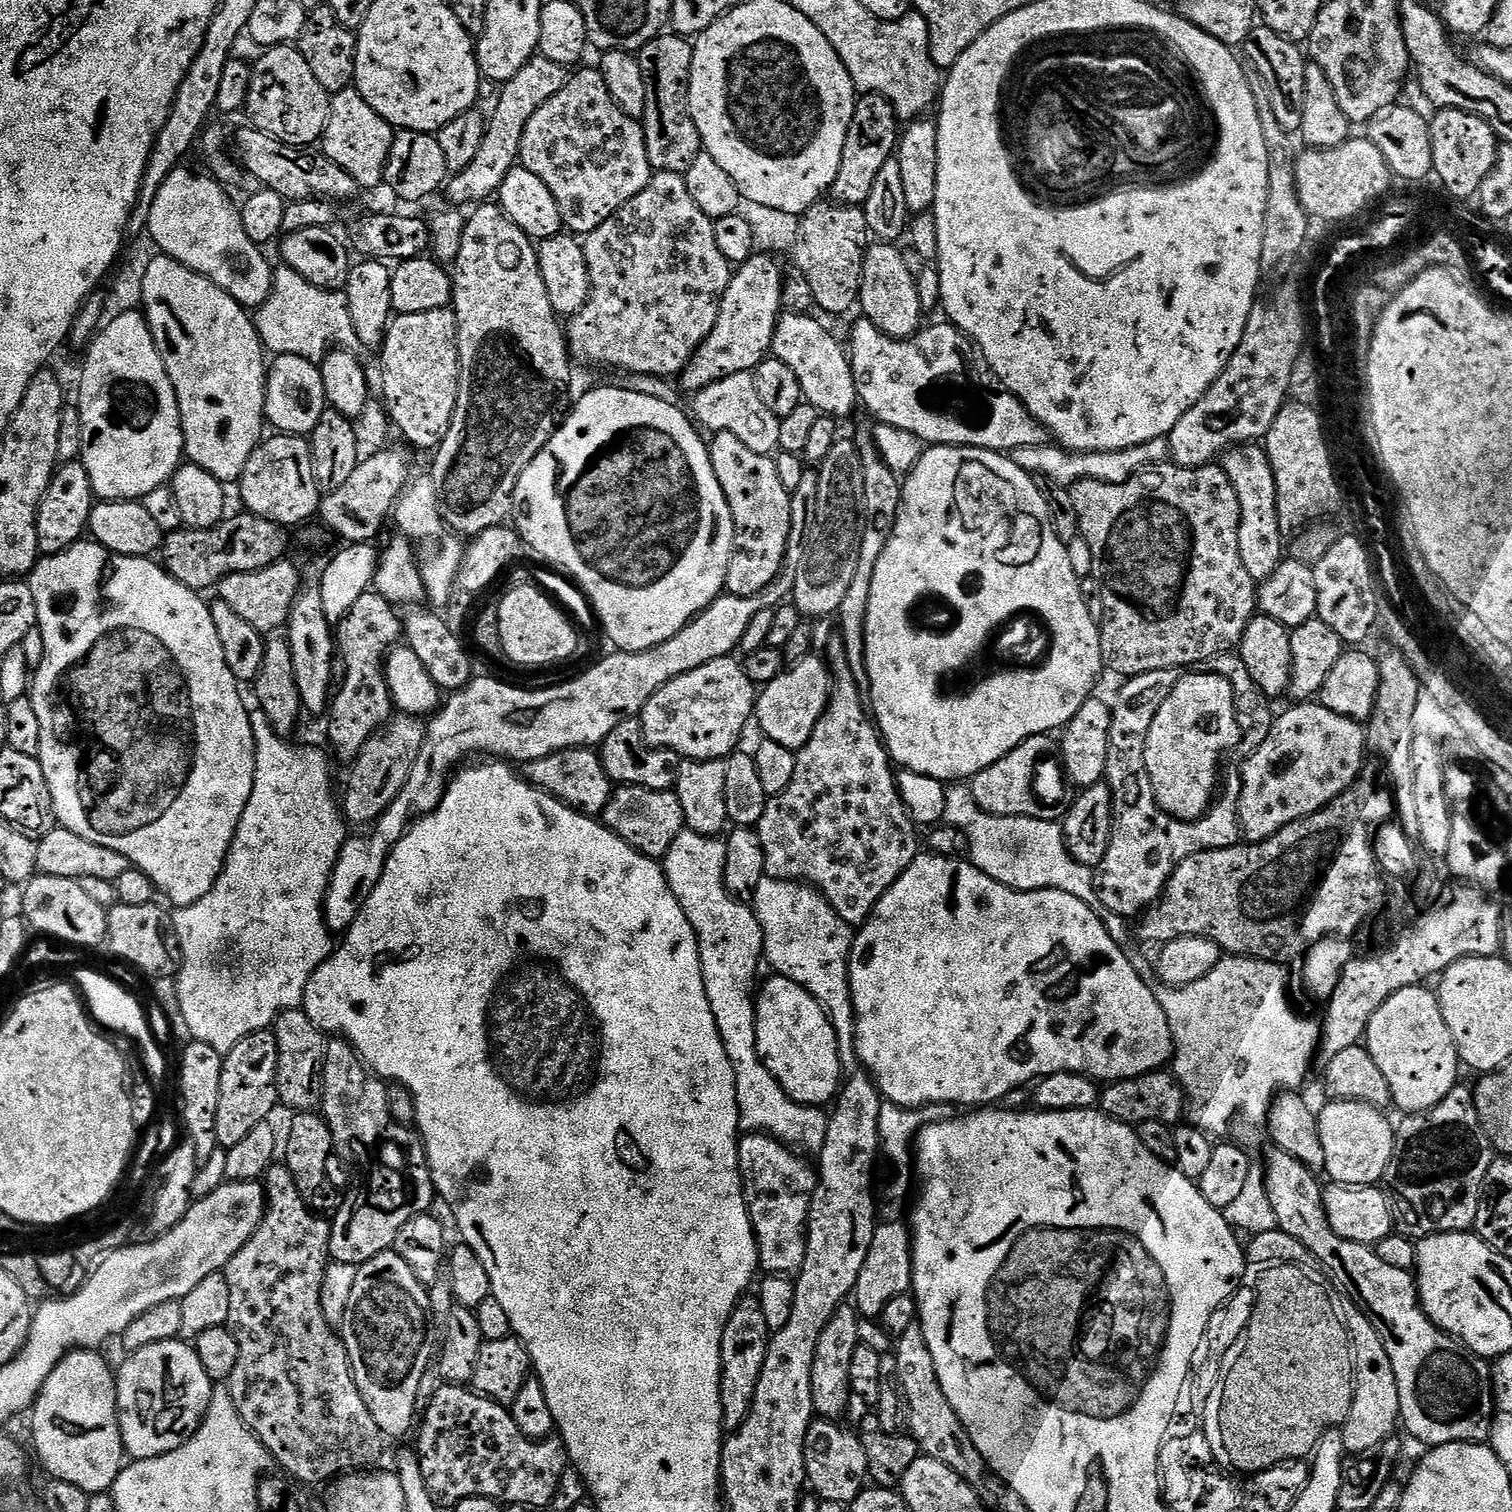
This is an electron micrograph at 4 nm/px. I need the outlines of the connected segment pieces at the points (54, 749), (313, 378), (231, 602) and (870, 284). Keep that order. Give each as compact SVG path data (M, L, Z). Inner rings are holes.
M95 542L71 544L66 550L62 550L53 556L40 556L36 565L28 573L26 583L34 594L36 623L42 634L42 646L44 647L42 662L35 668L34 675L30 680L30 695L34 702L34 714L38 714L38 726L42 730L42 746L38 759L42 770L46 774L46 782L50 786L52 808L56 812L59 827L74 830L74 834L82 834L82 838L88 839L89 842L98 842L98 846L107 846L109 850L118 850L118 854L126 857L131 867L138 869L142 874L146 874L146 878L150 878L150 882L156 887L157 893L161 897L165 896L172 903L172 906L185 908L194 902L198 902L198 898L202 898L208 893L214 882L220 877L220 871L224 869L224 859L228 857L228 847L231 846L234 834L238 830L242 810L246 810L246 802L250 802L250 794L254 786L254 766L256 765L252 717L249 709L244 709L244 700L240 697L241 685L234 678L234 674L230 674L230 670L226 666L226 658L222 655L222 642L218 642L218 630L214 630L214 618L209 601L207 599L204 601L205 597L194 591L193 588L182 586L182 582L175 580L155 559L114 554Z
M276 356L266 375L268 385L264 395L264 418L277 433L307 437L318 426L318 418L326 410L322 374L313 361L301 356Z
M291 559L279 560L276 564L266 566L253 572L235 572L221 580L218 585L218 596L234 610L234 614L246 618L254 630L262 634L276 634L285 627L288 615L294 606L294 598L300 593L302 572L299 572L290 562Z
M876 242L864 254L864 269L860 283L859 311L882 334L895 340L908 340L922 327L922 313L918 302L916 277L906 270L902 251L892 242Z

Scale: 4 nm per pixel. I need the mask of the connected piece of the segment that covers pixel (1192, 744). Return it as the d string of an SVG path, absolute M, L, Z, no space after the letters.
M1195 670L1183 673L1168 697L1157 710L1146 736L1143 760L1156 805L1176 820L1200 820L1213 803L1214 788L1220 778L1218 766L1220 752L1235 751L1242 740L1242 730L1237 720L1234 690L1226 676Z

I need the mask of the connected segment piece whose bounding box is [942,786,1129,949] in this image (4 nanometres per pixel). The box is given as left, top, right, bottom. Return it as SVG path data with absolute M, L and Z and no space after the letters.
M952 786L947 789L946 810L942 813L942 820L947 827L957 828L966 834L970 863L994 878L994 882L1002 882L1015 892L1037 892L1053 888L1074 894L1074 898L1086 902L1096 911L1102 926L1106 926L1110 938L1114 938L1120 948L1129 947L1129 921L1100 907L1093 869L1072 857L1064 842L1064 829L1059 823L1032 820L1028 816L991 816L976 805L972 789L968 786Z

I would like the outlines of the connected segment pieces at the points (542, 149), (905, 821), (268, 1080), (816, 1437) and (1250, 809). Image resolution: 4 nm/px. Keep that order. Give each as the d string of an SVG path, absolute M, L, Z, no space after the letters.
M581 67L580 73L569 75L566 86L550 98L526 122L526 134L522 134L520 143L519 163L530 174L542 178L550 194L554 194L554 202L558 202L558 210L564 219L564 228L572 234L587 234L598 230L606 218L610 218L630 198L642 194L646 186L653 178L653 170L650 166L650 158L646 154L646 138L644 137L644 125L640 120L630 118L610 98L610 90L606 90L606 78L602 78L599 67Z
M832 634L828 640L828 656L826 655L826 665L828 675L832 679L832 688L828 691L828 705L818 718L818 726L814 726L814 734L796 752L796 765L794 766L794 778L790 778L790 786L782 790L782 794L771 797L762 814L760 823L755 830L758 838L762 842L762 854L766 858L765 873L774 880L794 880L803 882L816 889L821 896L828 900L828 904L846 923L853 926L863 926L868 917L872 915L874 906L894 886L894 882L904 873L909 866L916 861L918 849L916 849L916 828L912 825L913 813L908 811L906 805L900 798L900 792L896 789L896 772L894 771L894 761L888 754L888 749L884 747L884 741L866 707L866 698L858 690L858 684L854 682L854 674L850 671L850 662L846 662L846 646L842 646L842 638L838 634Z
M271 1031L255 1032L242 1038L224 1056L222 1066L222 1090L218 1090L218 1114L216 1115L216 1142L221 1148L233 1148L254 1130L265 1123L275 1108L276 1071L278 1070L278 1046Z
M823 1418L813 1419L808 1427L804 1443L804 1461L806 1462L806 1484L820 1500L842 1502L852 1505L854 1498L864 1491L868 1480L866 1466L866 1450L862 1450L862 1442L855 1431L843 1428L840 1422Z
M1296 702L1291 706L1293 708L1286 709L1281 716L1279 713L1273 719L1269 737L1253 753L1250 753L1242 764L1242 794L1239 802L1239 820L1243 839L1248 842L1259 842L1270 838L1275 832L1282 830L1282 826L1286 826L1298 818L1306 818L1318 810L1322 810L1331 800L1338 799L1347 788L1352 787L1362 775L1362 769L1360 767L1364 764L1364 752L1366 756L1366 728L1361 721L1351 720L1342 714L1334 714L1334 710L1326 710L1326 706L1319 702Z

